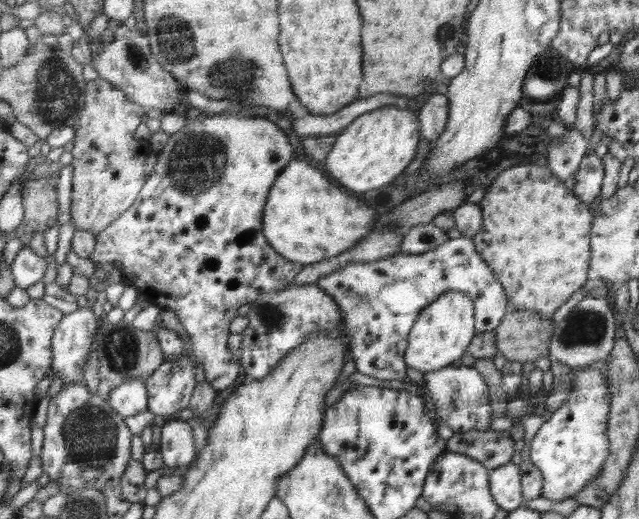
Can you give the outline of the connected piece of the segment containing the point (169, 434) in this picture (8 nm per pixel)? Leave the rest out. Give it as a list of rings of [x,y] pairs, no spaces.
[[[170,418],[161,429],[159,449],[167,467],[188,467],[198,453],[191,425],[186,421]]]

